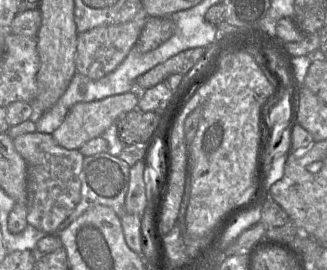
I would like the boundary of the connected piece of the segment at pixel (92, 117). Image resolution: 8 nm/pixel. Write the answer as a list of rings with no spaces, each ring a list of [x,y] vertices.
[[[129,91],[99,101],[76,103],[51,135],[60,146],[79,150],[89,140],[101,137],[122,115],[138,108],[140,94]]]

